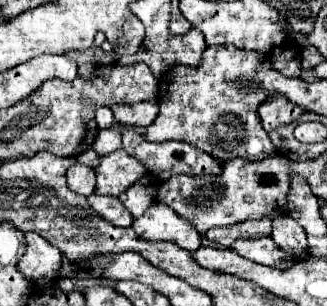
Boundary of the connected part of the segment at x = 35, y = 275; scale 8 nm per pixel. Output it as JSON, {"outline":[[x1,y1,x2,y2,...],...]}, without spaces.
{"outline":[[26,232,26,252,20,258,18,270,34,284,44,286,60,278,62,254,58,248,48,244,40,234]]}

